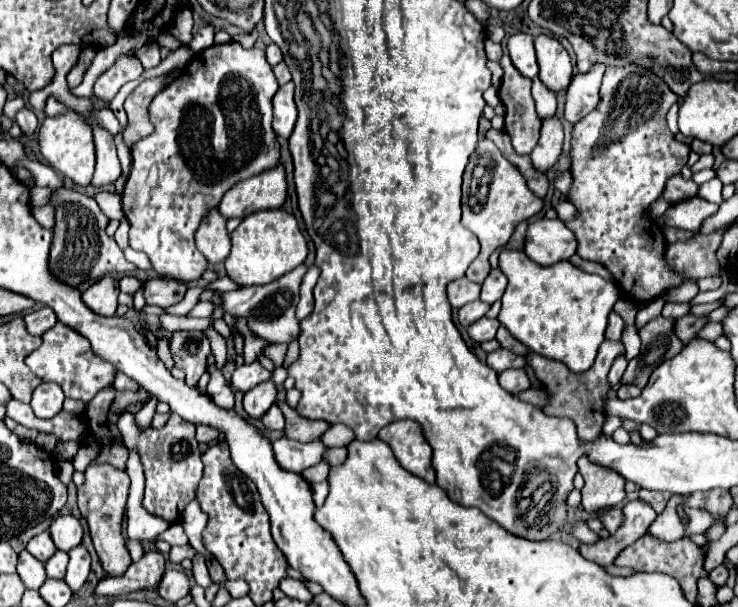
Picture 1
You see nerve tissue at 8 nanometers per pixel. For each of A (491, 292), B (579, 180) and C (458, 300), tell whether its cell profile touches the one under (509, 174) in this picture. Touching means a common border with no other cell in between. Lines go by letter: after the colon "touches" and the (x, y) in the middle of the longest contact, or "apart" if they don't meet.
A: touches (487, 276)
B: apart
C: touches (471, 280)

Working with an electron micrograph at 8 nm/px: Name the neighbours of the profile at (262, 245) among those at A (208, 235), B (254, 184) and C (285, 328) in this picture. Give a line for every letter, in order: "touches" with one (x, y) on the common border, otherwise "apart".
A: touches (230, 247)
B: touches (262, 209)
C: touches (275, 280)

